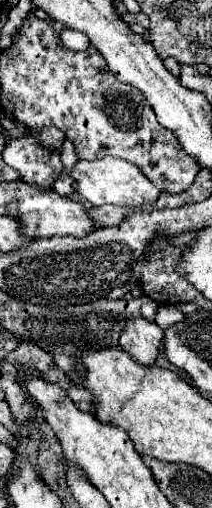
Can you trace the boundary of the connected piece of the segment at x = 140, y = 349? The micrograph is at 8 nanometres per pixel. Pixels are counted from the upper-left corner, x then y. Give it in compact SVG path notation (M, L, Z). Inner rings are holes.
M136 315L124 321L124 331L120 333L120 345L140 363L154 363L162 343L162 329L156 323Z

